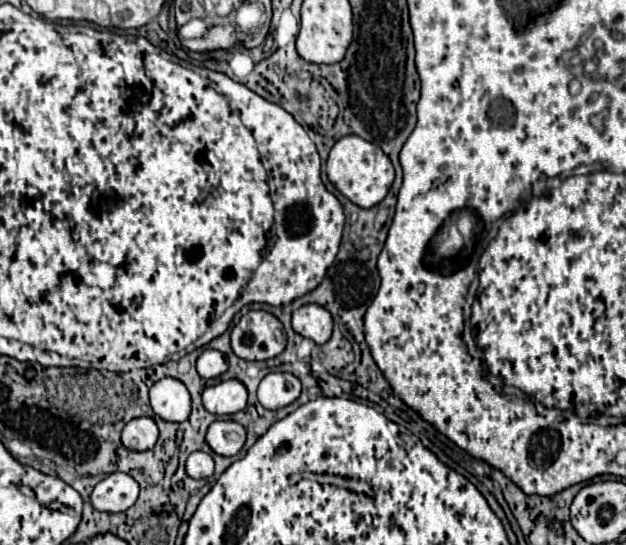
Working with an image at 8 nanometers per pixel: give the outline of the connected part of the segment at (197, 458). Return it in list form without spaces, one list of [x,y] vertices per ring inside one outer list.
[[[192,452],[186,460],[186,474],[190,478],[210,478],[214,474],[214,460],[206,452]]]

